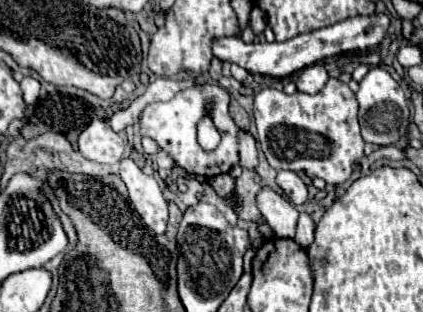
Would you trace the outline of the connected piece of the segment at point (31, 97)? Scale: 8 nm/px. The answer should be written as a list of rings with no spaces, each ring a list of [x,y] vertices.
[[[22,78],[20,82],[22,92],[24,92],[24,100],[26,100],[26,105],[29,108],[30,106],[36,104],[40,97],[40,82],[36,78]]]

